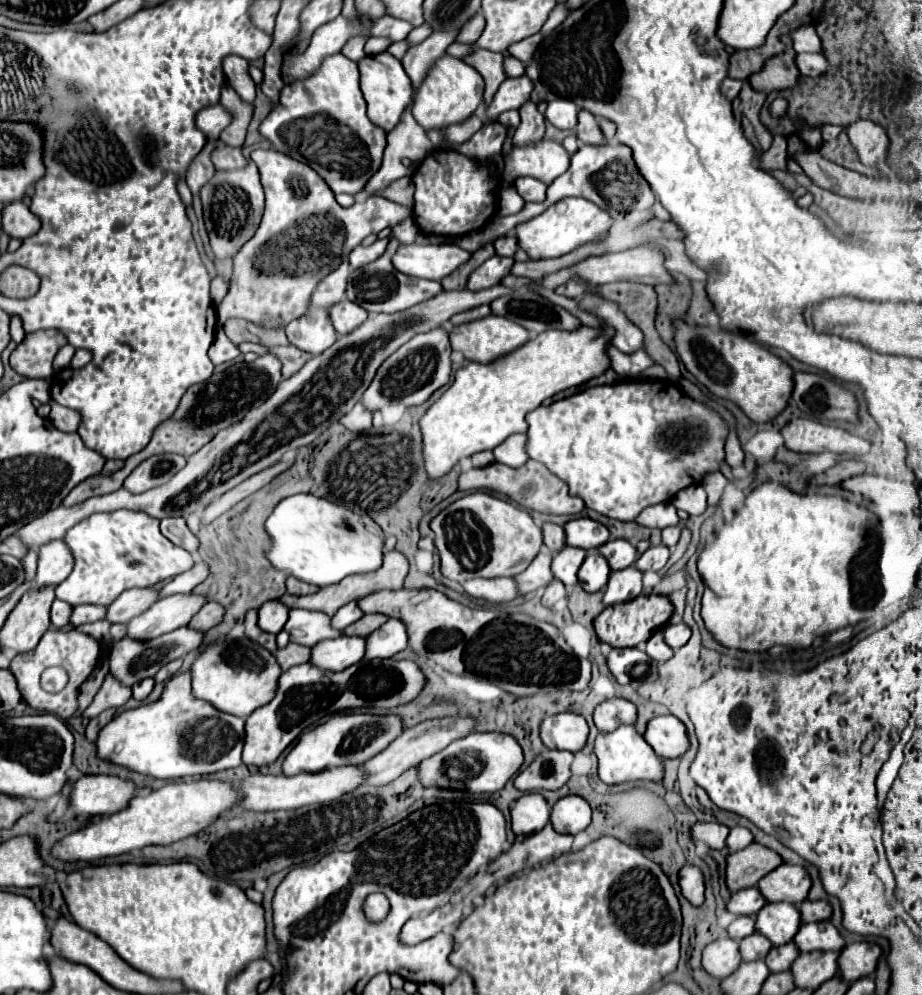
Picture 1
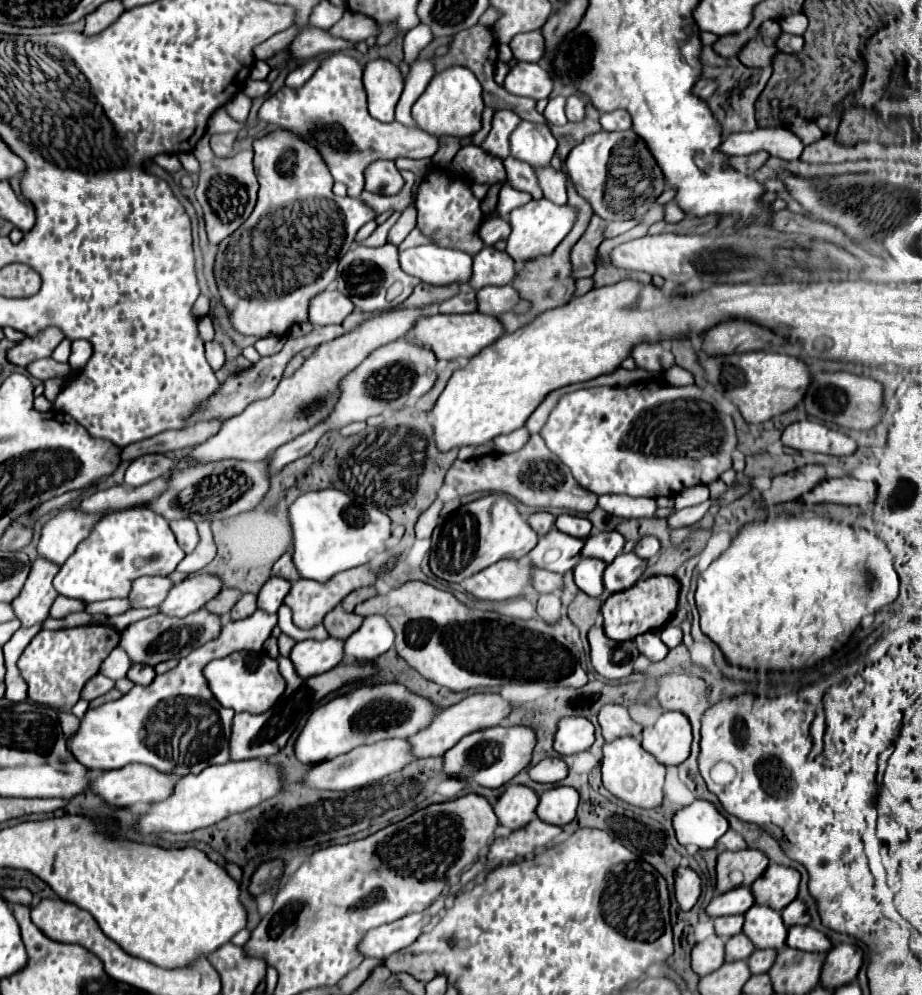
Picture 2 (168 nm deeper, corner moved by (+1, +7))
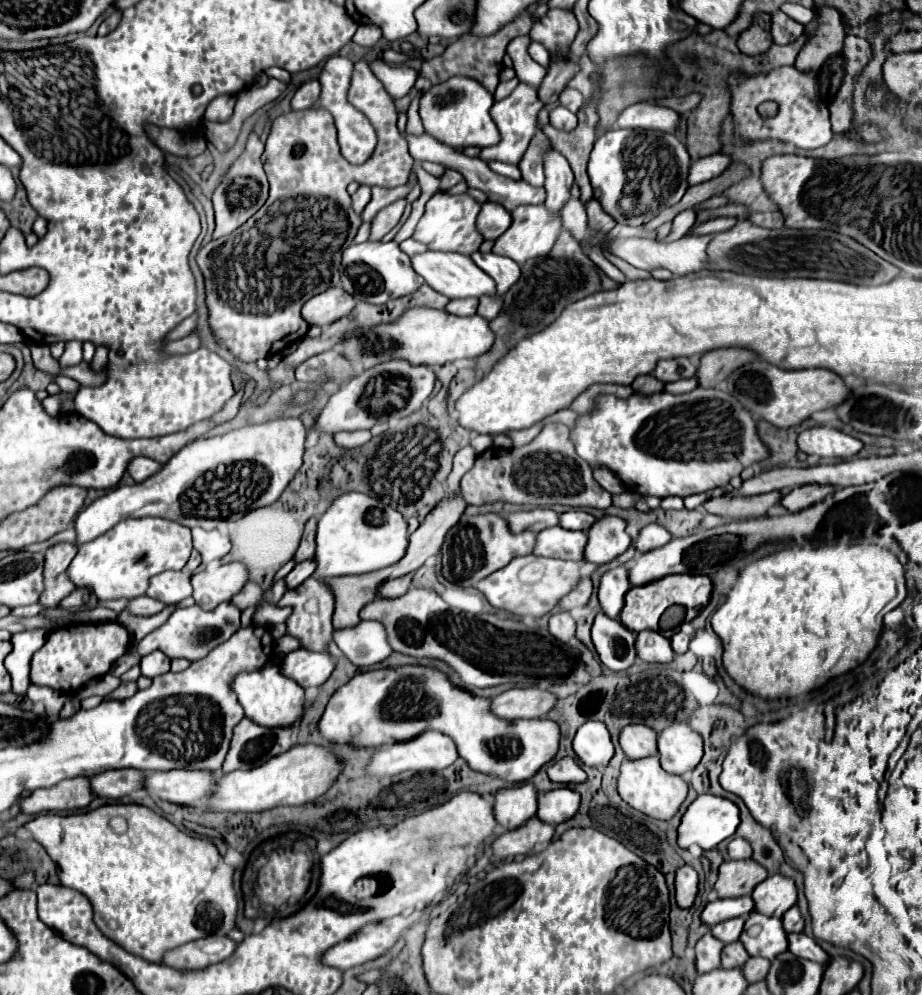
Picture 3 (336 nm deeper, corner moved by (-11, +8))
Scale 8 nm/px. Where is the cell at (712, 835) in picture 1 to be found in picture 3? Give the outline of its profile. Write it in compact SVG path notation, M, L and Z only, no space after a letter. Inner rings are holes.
M704 794L698 796L684 812L678 826L678 844L680 848L698 844L704 850L712 850L722 840L734 836L738 824L740 810L734 802Z

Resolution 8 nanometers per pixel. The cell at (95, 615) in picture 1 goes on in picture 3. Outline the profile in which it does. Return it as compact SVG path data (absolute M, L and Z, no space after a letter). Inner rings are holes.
M140 596L140 598L132 598L126 606L126 610L130 614L136 614L136 616L152 616L152 614L158 614L166 604L162 604L160 600L154 600L154 598L148 598L148 596Z

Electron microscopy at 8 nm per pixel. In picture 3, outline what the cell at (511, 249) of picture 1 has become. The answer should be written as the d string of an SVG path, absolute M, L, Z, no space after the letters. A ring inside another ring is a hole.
M494 202L482 204L476 228L486 240L500 238L510 228L510 224L512 224L512 216L504 208L500 208L500 204Z

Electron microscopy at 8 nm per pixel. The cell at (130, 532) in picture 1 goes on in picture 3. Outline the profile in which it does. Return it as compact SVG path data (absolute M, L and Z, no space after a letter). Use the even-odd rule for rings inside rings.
M128 518L104 536L78 548L68 568L68 578L76 588L90 588L98 600L120 600L144 596L148 580L164 570L182 570L192 552L190 528L168 518Z

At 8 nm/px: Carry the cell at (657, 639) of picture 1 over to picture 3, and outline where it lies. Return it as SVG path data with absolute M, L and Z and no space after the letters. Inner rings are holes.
M644 630L636 638L636 652L638 658L646 662L658 662L658 664L668 664L674 658L674 650L670 646L670 640L664 638L658 632Z

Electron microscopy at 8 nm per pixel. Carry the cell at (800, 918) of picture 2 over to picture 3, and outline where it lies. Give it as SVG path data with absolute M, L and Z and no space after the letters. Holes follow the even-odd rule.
M798 906L790 908L790 910L784 914L782 924L784 924L784 930L786 930L786 932L804 932L804 916L800 914L800 908L798 908Z

